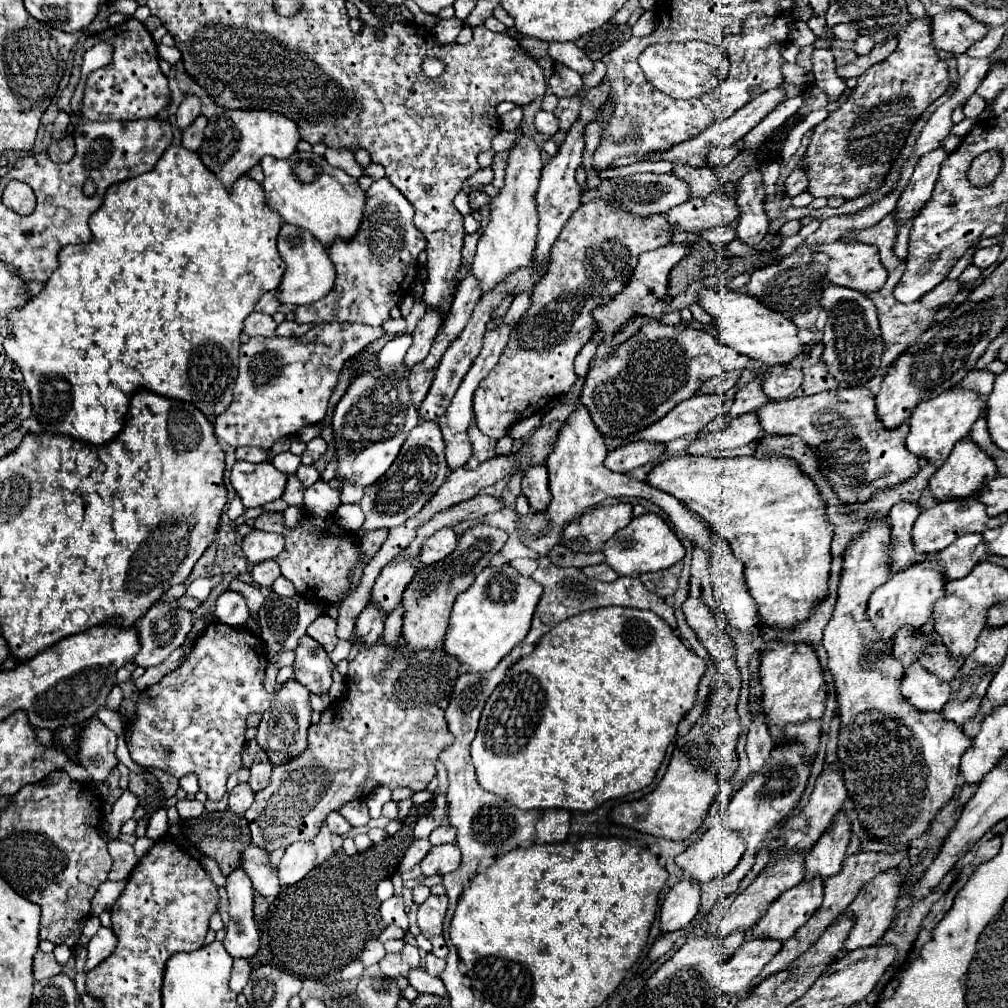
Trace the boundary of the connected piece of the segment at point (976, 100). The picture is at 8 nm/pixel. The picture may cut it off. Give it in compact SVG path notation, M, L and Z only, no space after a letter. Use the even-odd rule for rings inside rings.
M974 94L974 96L968 98L968 102L964 104L964 116L970 118L970 120L978 120L978 118L982 116L984 108L986 108L986 100L984 100L982 96Z

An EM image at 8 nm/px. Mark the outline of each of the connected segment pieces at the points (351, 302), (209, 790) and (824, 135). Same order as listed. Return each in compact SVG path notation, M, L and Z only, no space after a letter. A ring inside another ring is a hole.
M388 178L374 180L366 190L366 212L356 238L350 242L336 240L328 248L328 256L336 268L334 288L318 302L296 306L294 322L328 324L334 320L382 326L390 318L390 310L410 294L418 270L418 254L426 246L424 236L412 224L412 216L412 204L388 182Z
M210 622L186 660L158 684L142 690L136 722L124 732L130 758L176 778L194 772L200 790L210 800L220 800L228 776L240 768L248 714L266 712L278 694L278 690L264 690L266 664L266 650L258 636L246 628Z
M910 18L910 24L898 34L898 48L894 54L890 54L884 62L878 62L870 66L860 78L858 86L852 88L850 98L844 106L838 110L830 112L824 122L820 122L814 128L814 134L810 138L810 146L806 156L802 158L802 166L808 168L808 192L812 196L842 196L846 200L856 198L868 190L874 190L882 184L884 176L890 170L890 164L894 158L900 154L902 144L908 136L908 130L916 122L916 118L928 108L930 102L934 102L938 96L942 96L950 84L948 80L948 68L946 64L938 58L934 46L932 46L932 36L930 36L930 26L928 18L924 20L914 20Z

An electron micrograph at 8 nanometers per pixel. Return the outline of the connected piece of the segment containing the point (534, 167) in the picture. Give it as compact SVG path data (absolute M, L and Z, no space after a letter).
M520 132L514 140L514 146L508 156L504 186L492 196L490 208L490 222L484 228L478 250L472 262L472 274L480 278L482 292L492 290L498 282L502 282L508 274L526 266L532 258L538 234L538 210L536 210L536 190L542 176L542 150L538 148L536 140L524 132Z

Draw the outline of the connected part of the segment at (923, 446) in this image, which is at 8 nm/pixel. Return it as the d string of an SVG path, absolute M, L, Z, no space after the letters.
M958 386L920 402L908 420L908 426L910 426L910 432L906 436L908 450L918 454L920 458L926 458L932 462L944 462L948 458L952 446L958 440L968 436L972 424L978 420L978 416L982 414L984 408L986 408L986 402L982 400L982 396L976 390L958 388Z

